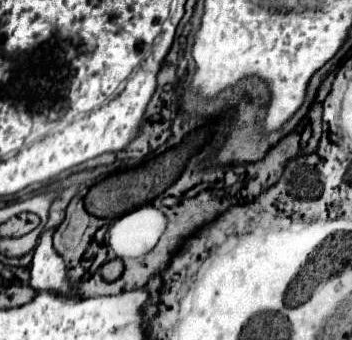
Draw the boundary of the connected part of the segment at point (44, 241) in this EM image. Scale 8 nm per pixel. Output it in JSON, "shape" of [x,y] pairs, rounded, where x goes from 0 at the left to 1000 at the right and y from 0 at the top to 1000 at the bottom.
{"shape":[[[128,674],[116,691],[116,715],[99,732],[94,774],[88,774],[88,826],[82,838],[105,856],[173,856],[196,862],[196,826],[185,803],[185,774],[168,744],[151,738],[145,703],[156,674]]]}

